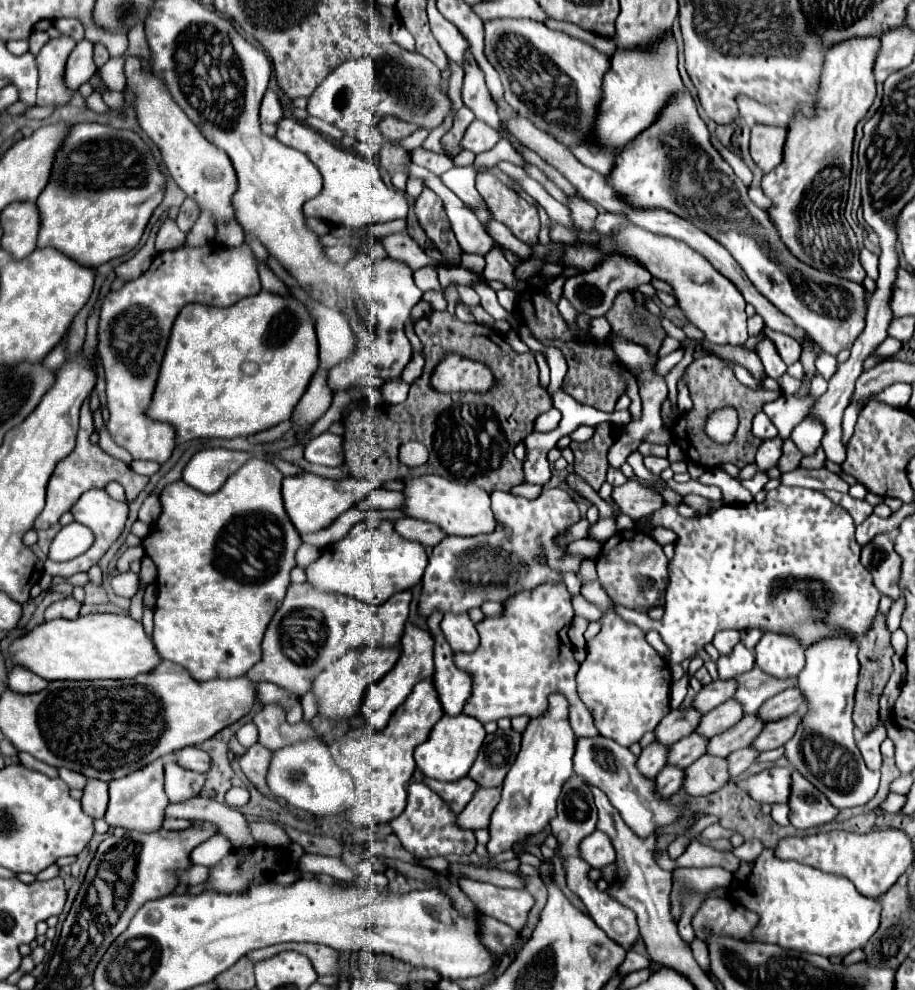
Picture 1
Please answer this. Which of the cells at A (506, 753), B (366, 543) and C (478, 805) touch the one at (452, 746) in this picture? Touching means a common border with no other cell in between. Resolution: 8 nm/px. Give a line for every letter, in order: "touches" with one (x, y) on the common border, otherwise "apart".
A: touches (477, 754)
B: apart
C: apart

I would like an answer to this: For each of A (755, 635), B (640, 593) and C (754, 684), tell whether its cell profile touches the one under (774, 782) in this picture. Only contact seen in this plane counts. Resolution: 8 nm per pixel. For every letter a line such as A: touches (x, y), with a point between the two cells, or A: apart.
A: apart
B: apart
C: apart

